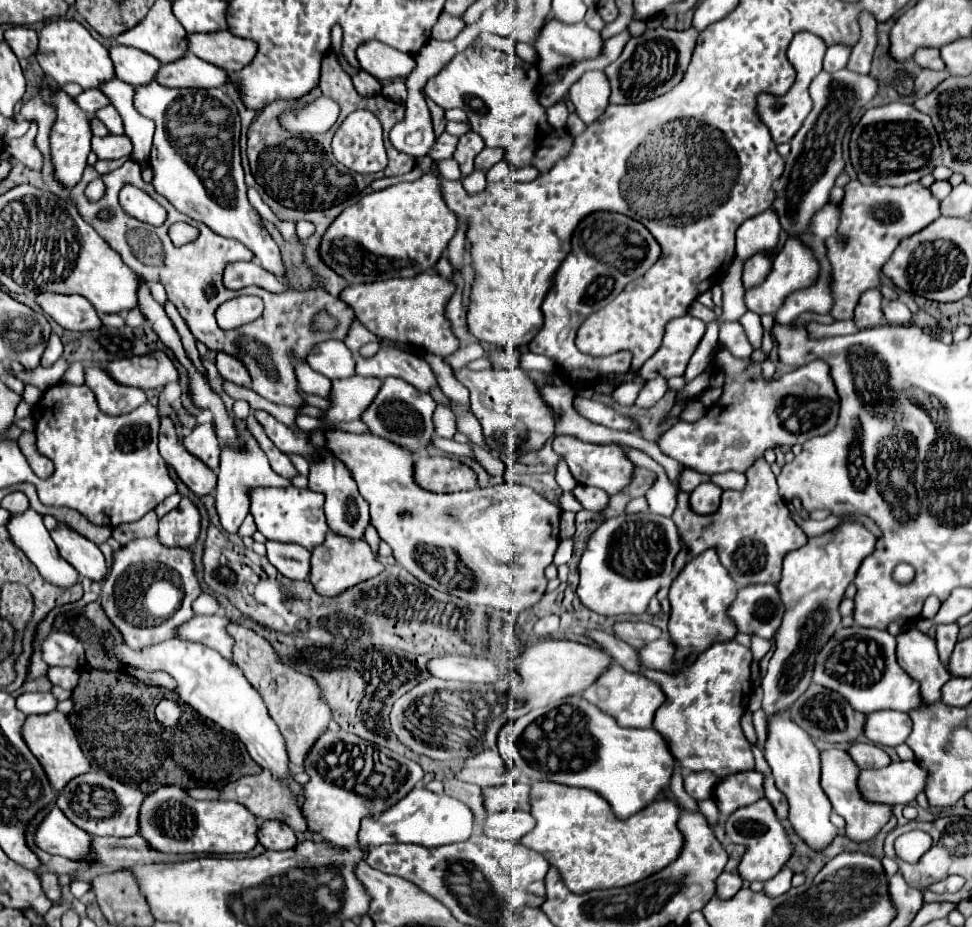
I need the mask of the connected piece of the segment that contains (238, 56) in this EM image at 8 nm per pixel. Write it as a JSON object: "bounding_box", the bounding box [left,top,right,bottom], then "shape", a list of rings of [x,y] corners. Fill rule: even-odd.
{"bounding_box":[188,31,258,73],"shape":[[[228,31],[188,35],[188,51],[196,57],[224,67],[228,73],[242,71],[258,53],[258,43]]]}

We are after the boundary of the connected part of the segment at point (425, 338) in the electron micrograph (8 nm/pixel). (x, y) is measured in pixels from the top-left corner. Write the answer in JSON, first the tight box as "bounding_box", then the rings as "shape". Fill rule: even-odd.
{"bounding_box":[340,271,484,371],"shape":[[[436,271],[406,277],[406,279],[386,279],[386,281],[374,281],[374,283],[362,283],[362,285],[346,287],[340,293],[340,299],[344,299],[344,303],[348,303],[354,309],[356,317],[370,331],[366,327],[362,327],[358,319],[354,319],[354,323],[348,329],[348,335],[346,335],[344,343],[352,353],[358,353],[358,349],[364,343],[378,341],[376,335],[380,335],[380,337],[386,337],[386,339],[416,345],[416,347],[420,347],[424,351],[430,351],[434,355],[442,355],[458,371],[466,363],[470,363],[470,361],[474,361],[478,357],[484,357],[484,349],[482,349],[482,345],[478,341],[460,345],[458,337],[454,335],[452,323],[444,315],[444,309],[446,309],[450,297],[454,293],[456,293],[456,283],[452,279],[444,279]]]}

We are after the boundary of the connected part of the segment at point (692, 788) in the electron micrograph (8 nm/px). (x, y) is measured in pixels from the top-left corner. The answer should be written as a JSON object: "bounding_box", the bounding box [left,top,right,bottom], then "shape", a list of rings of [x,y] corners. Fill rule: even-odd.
{"bounding_box":[684,771,720,801],"shape":[[[708,771],[686,773],[686,777],[684,777],[684,789],[696,801],[704,801],[704,799],[712,799],[714,797],[714,787],[716,787],[718,781],[720,779],[714,773],[708,773]]]}

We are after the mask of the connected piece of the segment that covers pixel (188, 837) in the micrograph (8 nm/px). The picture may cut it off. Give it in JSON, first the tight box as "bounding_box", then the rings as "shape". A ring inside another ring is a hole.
{"bounding_box":[140,785,260,855],"shape":[[[166,785],[166,787],[160,787],[158,791],[154,791],[152,795],[148,795],[146,799],[144,799],[144,807],[140,809],[140,835],[154,847],[154,849],[160,849],[160,851],[166,851],[166,853],[196,853],[196,855],[202,855],[202,853],[210,853],[210,855],[230,855],[230,853],[248,853],[248,851],[252,851],[254,847],[256,847],[256,843],[258,843],[258,837],[256,837],[256,833],[258,833],[258,829],[260,829],[260,825],[258,825],[258,819],[244,807],[244,805],[240,805],[240,803],[236,803],[236,801],[196,801],[196,799],[192,799],[182,787],[174,787],[174,785]]]}

